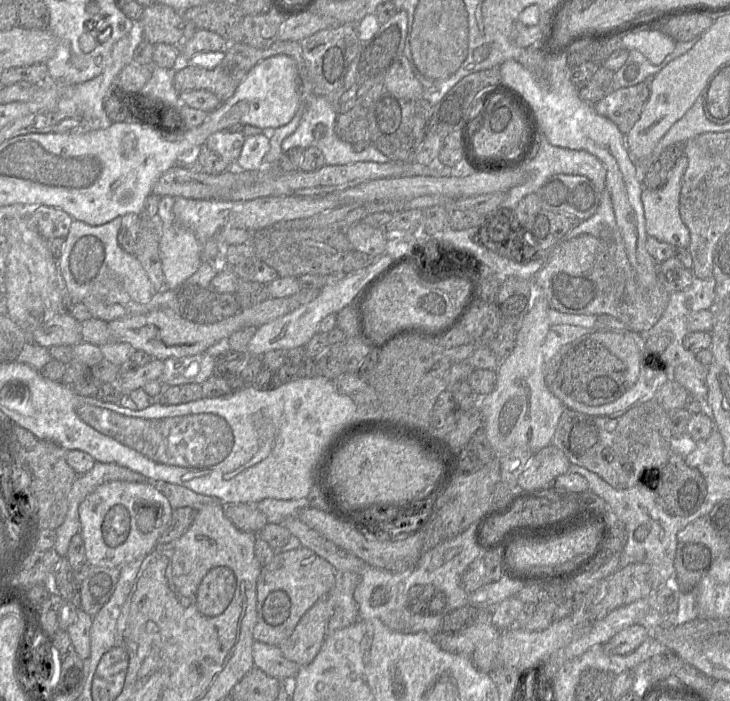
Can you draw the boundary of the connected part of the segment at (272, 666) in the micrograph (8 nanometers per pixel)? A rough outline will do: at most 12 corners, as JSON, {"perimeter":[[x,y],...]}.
{"perimeter":[[254,641],[254,666],[280,681],[301,667],[278,646]]}

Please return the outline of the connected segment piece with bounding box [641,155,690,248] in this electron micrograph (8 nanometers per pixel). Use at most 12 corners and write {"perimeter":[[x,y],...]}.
{"perimeter":[[687,157],[663,187],[643,187],[648,236],[683,248],[690,232],[679,210]]}

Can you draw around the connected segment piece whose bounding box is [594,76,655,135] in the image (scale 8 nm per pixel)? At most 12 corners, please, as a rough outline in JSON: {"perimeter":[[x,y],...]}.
{"perimeter":[[654,77],[610,92],[595,111],[628,134],[649,98]]}

